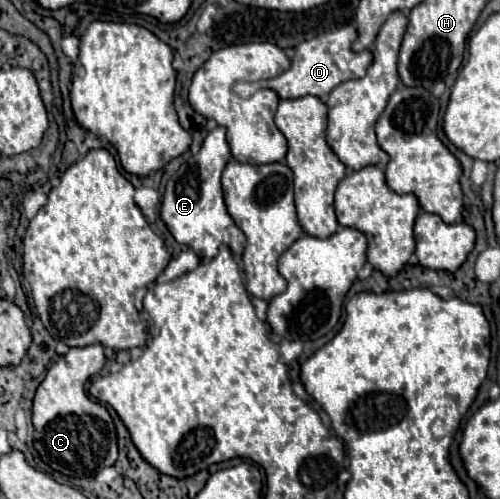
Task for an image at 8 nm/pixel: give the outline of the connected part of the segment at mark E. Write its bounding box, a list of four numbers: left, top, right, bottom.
[160,126,246,262]

